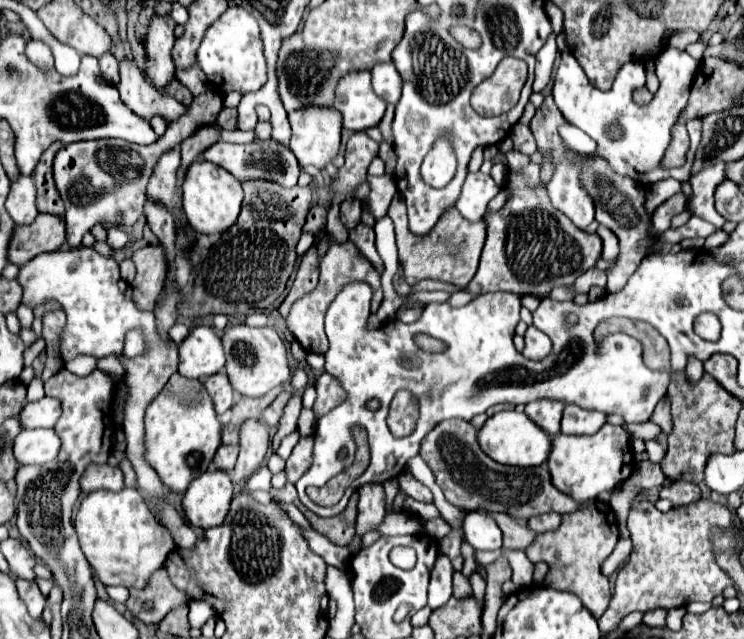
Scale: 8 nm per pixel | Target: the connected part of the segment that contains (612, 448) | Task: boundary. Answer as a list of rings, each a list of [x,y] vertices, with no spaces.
[[[605,424],[593,436],[567,436],[567,434],[555,436],[547,464],[555,488],[571,496],[575,502],[585,502],[597,498],[597,494],[605,490],[607,492],[615,490],[623,478],[631,476],[635,462],[633,462],[629,436],[625,434],[625,430],[621,426]]]

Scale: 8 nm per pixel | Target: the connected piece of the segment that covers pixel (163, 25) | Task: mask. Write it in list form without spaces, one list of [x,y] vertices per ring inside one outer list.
[[[153,16],[145,34],[145,50],[147,50],[147,74],[155,86],[165,86],[175,78],[175,66],[171,60],[171,48],[175,42],[173,36],[175,22],[171,16]]]

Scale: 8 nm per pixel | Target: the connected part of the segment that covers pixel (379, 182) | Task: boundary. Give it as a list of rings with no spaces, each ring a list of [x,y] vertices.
[[[369,176],[367,182],[371,184],[371,194],[367,198],[367,206],[375,218],[381,218],[387,212],[393,194],[397,192],[395,178],[393,176],[379,176],[379,178]]]

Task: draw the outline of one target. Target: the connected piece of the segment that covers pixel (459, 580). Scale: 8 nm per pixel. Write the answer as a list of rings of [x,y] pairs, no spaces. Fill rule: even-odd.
[[[455,571],[453,574],[453,596],[455,596],[455,598],[465,598],[465,596],[471,596],[471,586],[469,586],[469,580],[467,580],[467,578],[458,571]]]

